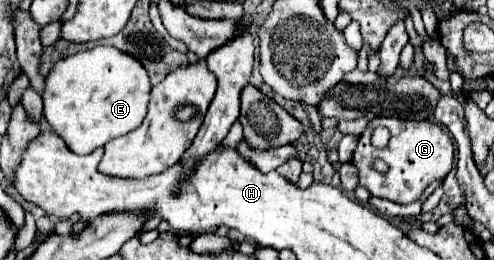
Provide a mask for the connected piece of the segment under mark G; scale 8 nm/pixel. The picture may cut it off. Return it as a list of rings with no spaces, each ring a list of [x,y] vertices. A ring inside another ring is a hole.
[[[373,118],[367,124],[365,132],[361,134],[351,162],[359,170],[359,182],[371,192],[371,196],[379,196],[399,204],[409,204],[419,200],[429,184],[433,184],[435,180],[443,180],[451,172],[453,156],[455,156],[455,148],[451,144],[449,134],[441,126],[429,120],[411,122],[401,118]],[[379,126],[385,126],[391,132],[391,140],[387,148],[375,148],[371,144],[371,134]],[[375,160],[385,160],[389,170],[387,172],[373,170]]]

